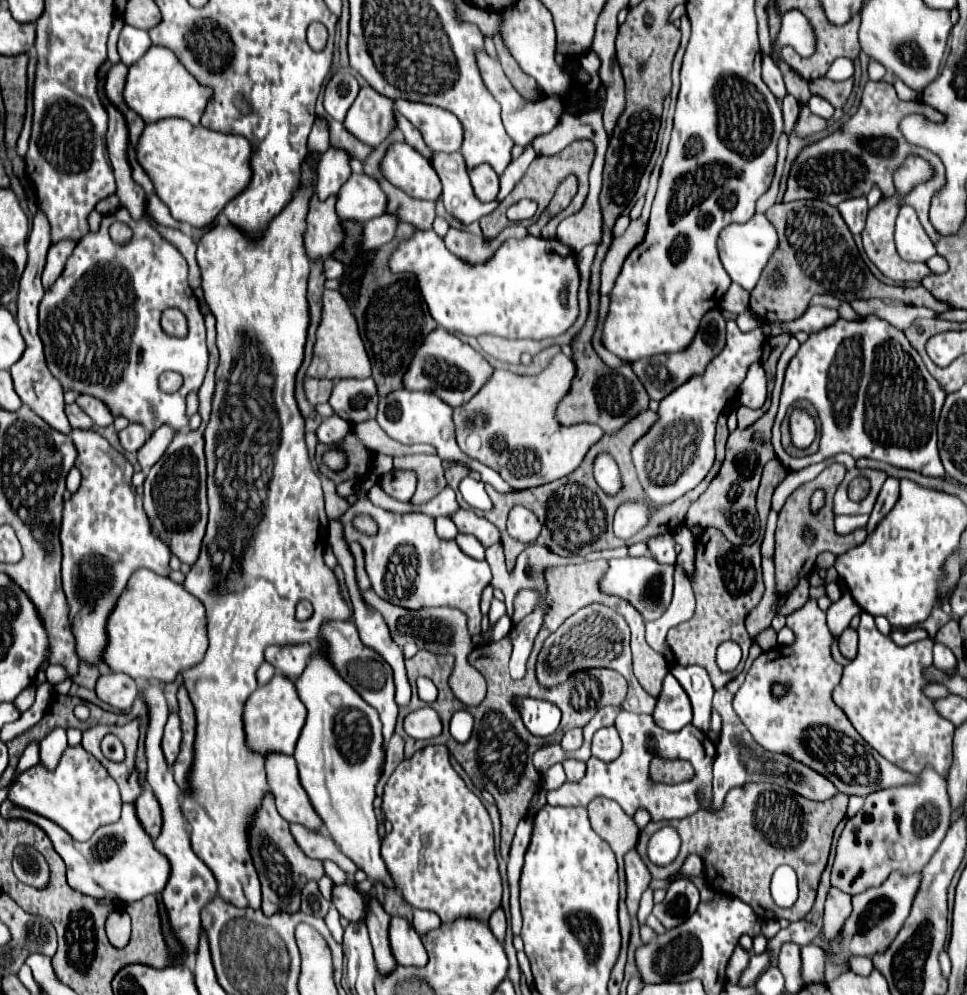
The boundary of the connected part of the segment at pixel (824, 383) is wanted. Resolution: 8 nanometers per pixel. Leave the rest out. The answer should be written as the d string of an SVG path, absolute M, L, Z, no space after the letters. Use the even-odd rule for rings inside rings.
M874 314L866 316L864 320L838 318L832 326L826 326L820 332L810 334L810 338L800 346L798 354L790 360L784 378L778 416L772 428L772 444L778 460L790 470L802 470L838 452L848 452L856 460L864 456L894 464L898 468L916 470L926 476L944 476L944 468L938 456L938 436L936 436L936 426L944 400L946 400L946 390L942 390L942 386L928 372L924 360L920 358L916 348L908 342L904 330L888 324L886 320ZM800 398L812 402L812 406L818 412L821 426L820 448L812 456L792 458L780 446L780 424L786 418L788 408L794 406Z

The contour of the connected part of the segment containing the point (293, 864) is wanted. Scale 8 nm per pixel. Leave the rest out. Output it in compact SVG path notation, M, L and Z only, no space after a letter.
M272 794L264 796L262 806L256 810L252 824L248 828L248 836L250 836L250 856L262 884L262 912L264 914L274 914L278 910L296 912L300 908L300 890L304 882L308 882L310 878L320 880L324 876L322 862L310 860L294 842L290 824L276 812Z

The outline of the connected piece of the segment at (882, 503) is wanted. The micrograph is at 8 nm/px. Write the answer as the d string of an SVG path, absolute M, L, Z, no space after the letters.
M888 478L886 484L882 486L882 490L880 490L876 506L874 506L872 514L870 514L868 532L872 532L878 526L878 522L894 508L894 504L898 502L898 496L900 496L900 480L898 478Z

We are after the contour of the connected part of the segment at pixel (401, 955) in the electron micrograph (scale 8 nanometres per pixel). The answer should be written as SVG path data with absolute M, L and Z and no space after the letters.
M392 918L390 922L390 946L396 962L400 966L414 966L422 968L428 964L428 954L426 948L412 928L410 922L404 918Z

